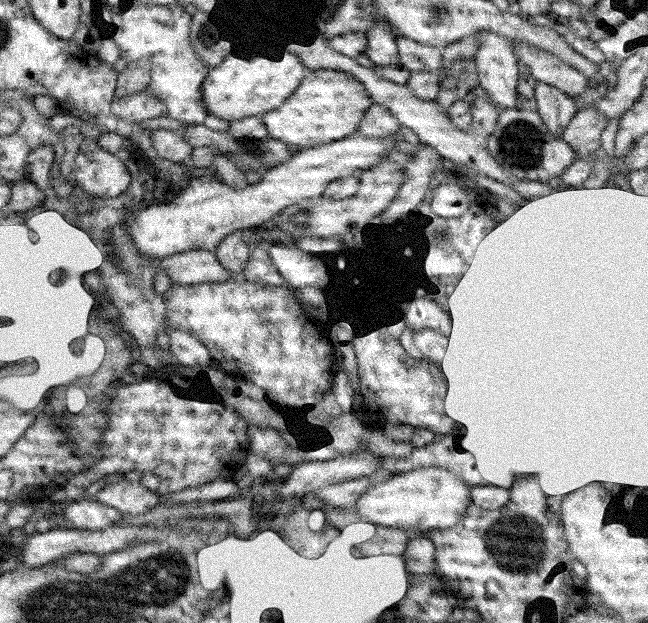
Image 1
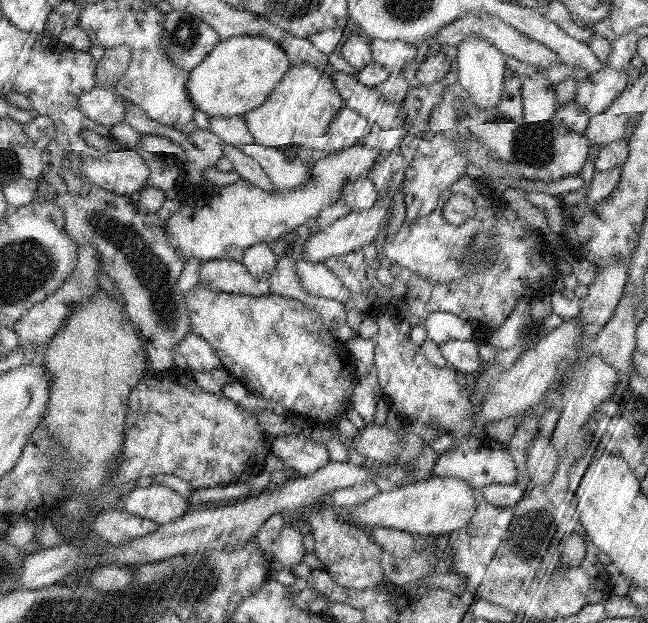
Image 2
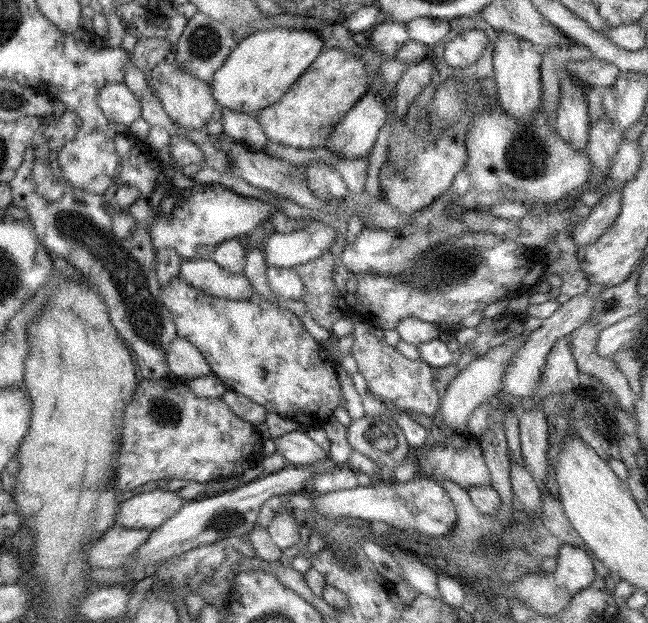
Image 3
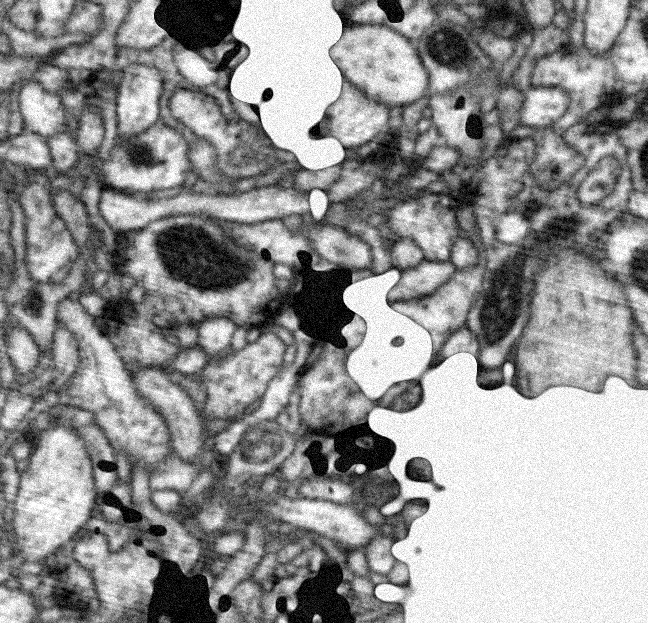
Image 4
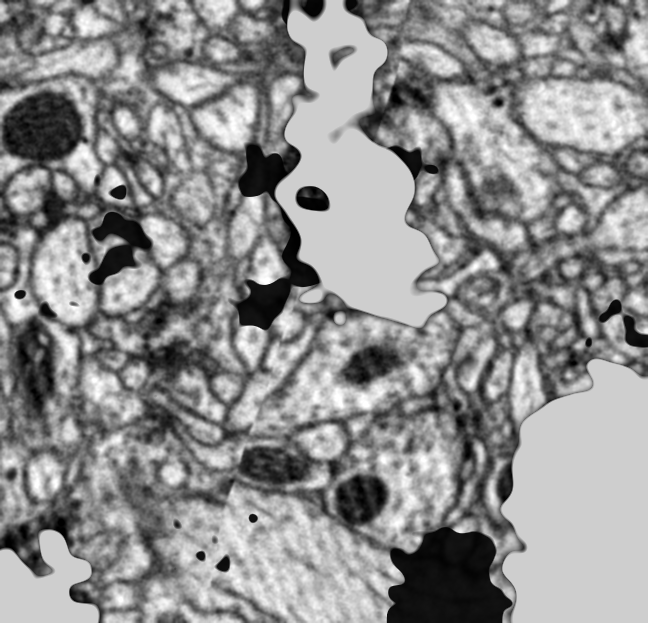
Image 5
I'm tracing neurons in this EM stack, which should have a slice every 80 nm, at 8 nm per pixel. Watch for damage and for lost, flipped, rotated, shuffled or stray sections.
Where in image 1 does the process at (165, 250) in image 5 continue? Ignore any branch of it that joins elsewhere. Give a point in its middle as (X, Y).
(379, 122)

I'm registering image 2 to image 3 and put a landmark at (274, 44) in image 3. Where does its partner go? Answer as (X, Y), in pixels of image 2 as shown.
(254, 46)

